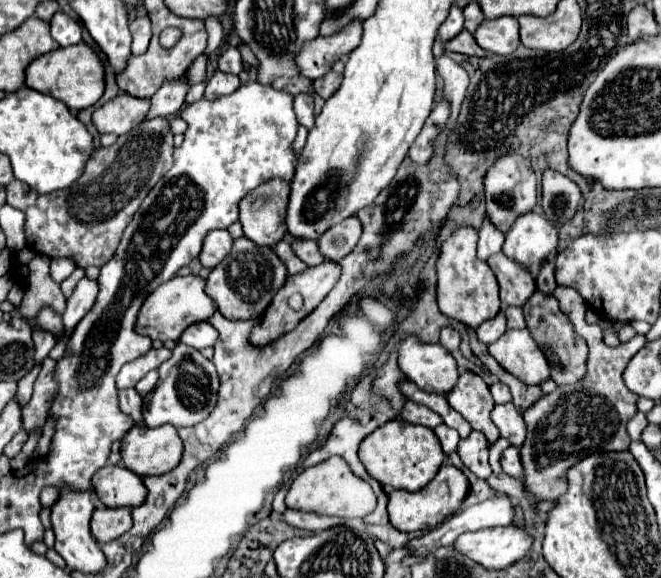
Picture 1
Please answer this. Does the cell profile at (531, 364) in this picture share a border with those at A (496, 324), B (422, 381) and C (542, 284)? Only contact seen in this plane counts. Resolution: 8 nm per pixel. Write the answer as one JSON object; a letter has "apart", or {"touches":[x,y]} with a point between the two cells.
{"A":{"touches":[497,339]},"B":"apart","C":"apart"}

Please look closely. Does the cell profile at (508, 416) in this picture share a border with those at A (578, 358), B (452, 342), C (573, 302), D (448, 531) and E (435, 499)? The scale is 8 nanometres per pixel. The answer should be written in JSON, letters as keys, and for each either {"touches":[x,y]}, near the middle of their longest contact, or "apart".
{"A":"apart","B":"apart","C":{"touches":[526,429]},"D":"apart","E":"apart"}

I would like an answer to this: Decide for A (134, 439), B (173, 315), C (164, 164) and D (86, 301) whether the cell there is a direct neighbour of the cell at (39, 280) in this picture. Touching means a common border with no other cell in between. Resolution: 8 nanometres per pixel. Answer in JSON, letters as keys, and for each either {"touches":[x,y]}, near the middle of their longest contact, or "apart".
{"A":"apart","B":"apart","C":{"touches":[44,254]},"D":{"touches":[65,306]}}

